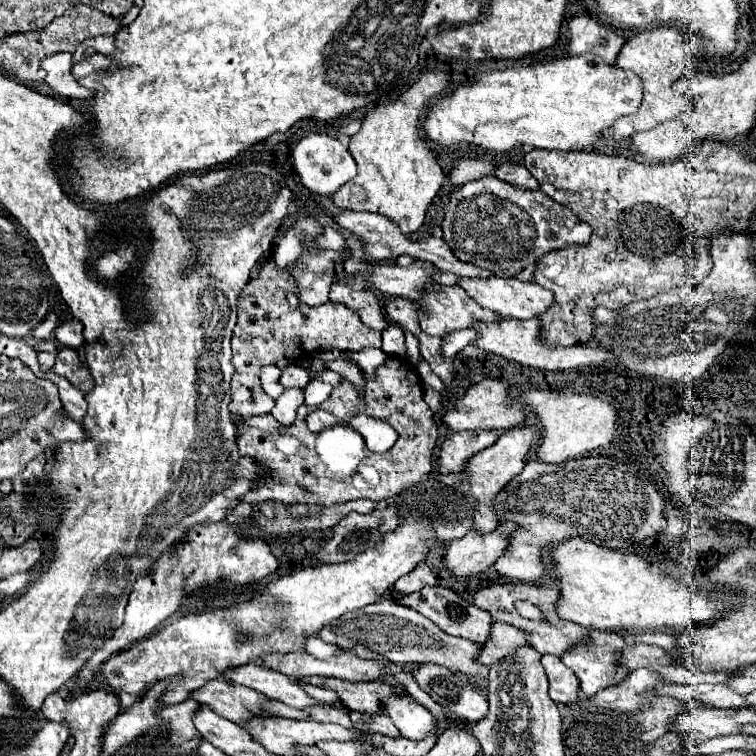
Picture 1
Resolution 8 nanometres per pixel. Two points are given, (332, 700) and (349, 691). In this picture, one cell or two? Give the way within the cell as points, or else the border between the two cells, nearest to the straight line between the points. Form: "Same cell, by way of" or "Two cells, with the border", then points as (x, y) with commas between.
Two cells, with the border (303, 677), (302, 682), (304, 684), (312, 684), (312, 686), (337, 692), (344, 705)

